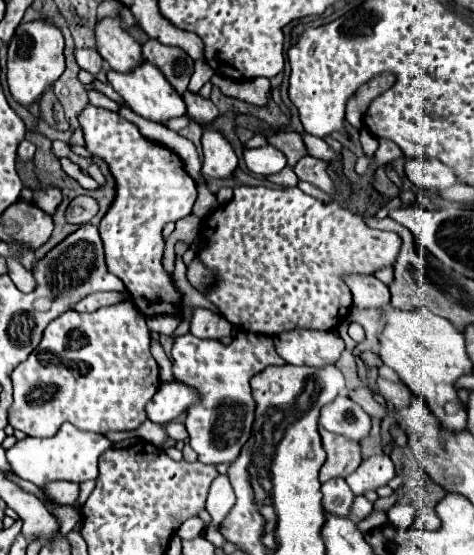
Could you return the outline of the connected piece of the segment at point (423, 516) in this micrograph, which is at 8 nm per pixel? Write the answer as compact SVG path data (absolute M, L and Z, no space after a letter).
M422 508L414 520L414 528L422 530L438 530L440 528L440 518L436 516L434 508Z

